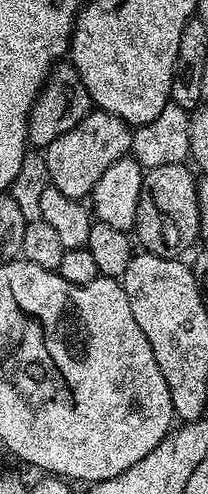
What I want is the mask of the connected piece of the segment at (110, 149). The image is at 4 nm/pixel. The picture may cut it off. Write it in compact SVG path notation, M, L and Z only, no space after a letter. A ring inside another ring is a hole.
M94 109L70 133L62 133L49 147L43 148L42 154L48 170L48 181L58 189L58 193L66 193L66 197L77 201L89 198L98 185L98 177L114 165L114 161L125 158L132 149L133 128L108 111Z

